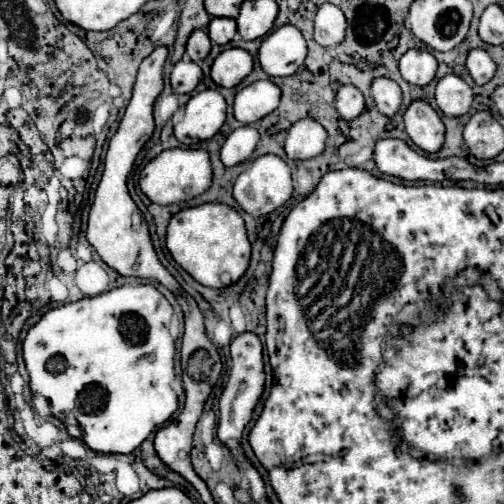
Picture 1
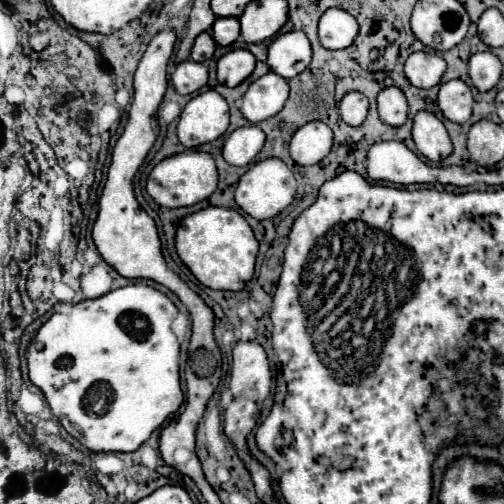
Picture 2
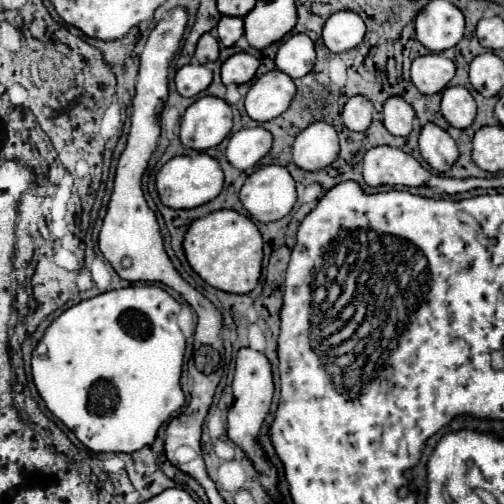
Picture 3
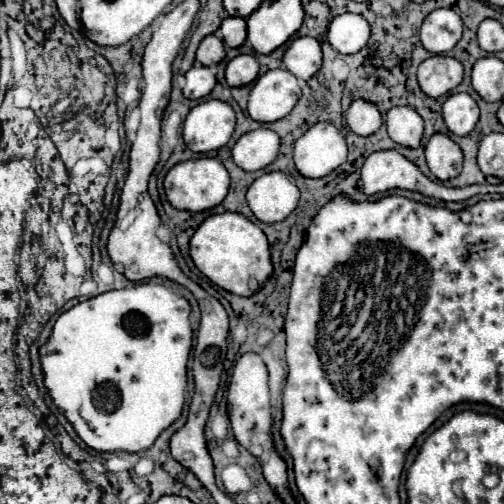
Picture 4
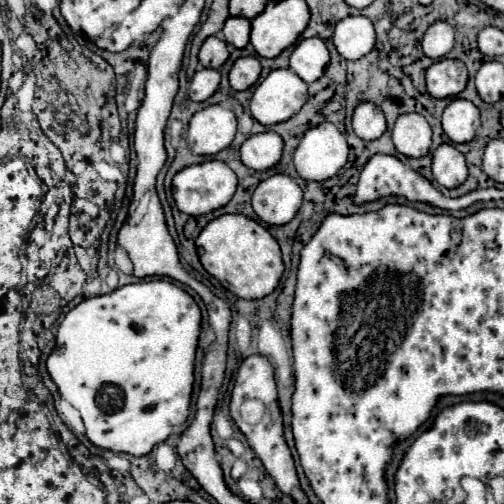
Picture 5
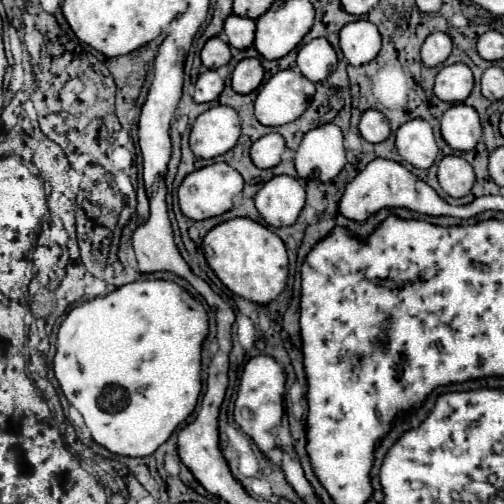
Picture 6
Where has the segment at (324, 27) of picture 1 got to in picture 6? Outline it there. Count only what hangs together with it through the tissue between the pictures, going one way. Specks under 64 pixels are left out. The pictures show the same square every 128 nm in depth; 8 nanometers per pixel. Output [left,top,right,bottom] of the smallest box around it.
[340,20,380,66]

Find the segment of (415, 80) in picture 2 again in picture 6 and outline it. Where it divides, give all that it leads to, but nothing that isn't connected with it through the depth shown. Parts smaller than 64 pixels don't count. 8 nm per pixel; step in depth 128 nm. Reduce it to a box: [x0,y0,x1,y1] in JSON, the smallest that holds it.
[434,64,472,102]

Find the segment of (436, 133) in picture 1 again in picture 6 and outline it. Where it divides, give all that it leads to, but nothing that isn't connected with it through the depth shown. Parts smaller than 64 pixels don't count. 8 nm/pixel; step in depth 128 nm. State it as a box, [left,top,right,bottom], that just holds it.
[438,154,476,198]

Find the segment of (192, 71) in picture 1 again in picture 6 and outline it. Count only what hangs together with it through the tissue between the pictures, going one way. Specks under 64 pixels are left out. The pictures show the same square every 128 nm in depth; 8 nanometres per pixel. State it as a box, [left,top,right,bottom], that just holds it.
[194,70,224,102]

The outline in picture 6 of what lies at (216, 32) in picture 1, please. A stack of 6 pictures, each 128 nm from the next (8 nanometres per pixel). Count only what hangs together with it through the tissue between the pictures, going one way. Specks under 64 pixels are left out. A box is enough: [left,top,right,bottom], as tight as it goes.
[224,16,256,50]

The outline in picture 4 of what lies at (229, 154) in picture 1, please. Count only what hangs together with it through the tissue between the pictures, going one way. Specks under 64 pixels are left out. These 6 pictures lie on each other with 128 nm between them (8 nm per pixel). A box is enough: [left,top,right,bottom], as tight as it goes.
[232,128,280,170]

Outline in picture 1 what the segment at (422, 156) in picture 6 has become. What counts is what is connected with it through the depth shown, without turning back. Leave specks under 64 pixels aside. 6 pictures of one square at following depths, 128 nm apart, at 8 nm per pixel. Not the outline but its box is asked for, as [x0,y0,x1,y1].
[372,76,402,116]

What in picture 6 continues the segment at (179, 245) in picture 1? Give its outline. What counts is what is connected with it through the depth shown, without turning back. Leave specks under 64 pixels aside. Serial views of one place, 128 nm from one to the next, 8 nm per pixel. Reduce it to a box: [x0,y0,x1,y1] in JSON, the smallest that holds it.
[204,218,288,304]

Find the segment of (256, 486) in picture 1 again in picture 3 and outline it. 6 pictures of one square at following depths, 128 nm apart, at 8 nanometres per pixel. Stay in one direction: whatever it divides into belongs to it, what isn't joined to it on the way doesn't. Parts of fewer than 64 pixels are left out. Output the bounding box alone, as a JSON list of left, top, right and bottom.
[228,348,278,490]

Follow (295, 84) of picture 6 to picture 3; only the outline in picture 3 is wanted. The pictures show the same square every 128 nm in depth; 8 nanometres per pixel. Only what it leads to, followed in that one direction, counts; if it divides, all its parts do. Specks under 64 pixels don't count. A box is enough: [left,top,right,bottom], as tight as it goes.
[244,70,294,122]

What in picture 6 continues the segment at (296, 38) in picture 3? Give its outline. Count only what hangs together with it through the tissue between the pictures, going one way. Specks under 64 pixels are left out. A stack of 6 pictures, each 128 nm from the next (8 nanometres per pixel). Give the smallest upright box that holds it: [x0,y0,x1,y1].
[296,38,336,82]

